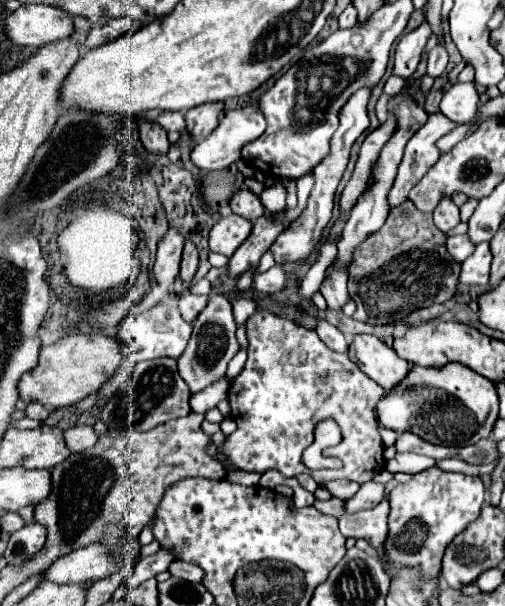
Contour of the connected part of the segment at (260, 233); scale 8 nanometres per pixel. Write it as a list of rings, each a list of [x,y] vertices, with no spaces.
[[[268,213],[264,217],[260,217],[254,223],[254,229],[252,229],[248,241],[244,241],[240,245],[240,249],[236,249],[236,253],[230,257],[228,277],[238,279],[242,273],[256,267],[260,263],[260,257],[270,249],[270,245],[276,241],[276,237],[280,235],[282,229],[284,229],[284,225],[272,223],[268,219]]]

